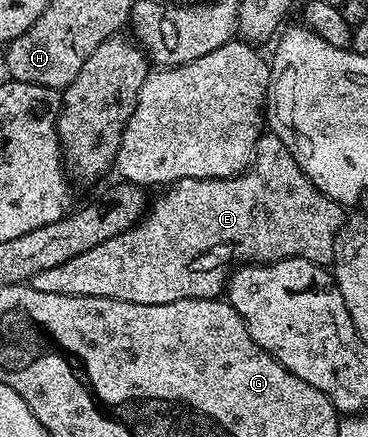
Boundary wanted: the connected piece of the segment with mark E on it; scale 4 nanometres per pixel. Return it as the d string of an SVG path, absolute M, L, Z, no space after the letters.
M262 134L257 139L257 145L253 151L253 162L241 173L240 176L228 176L212 180L211 178L183 178L175 180L164 189L165 192L157 201L148 205L147 211L142 216L138 224L128 228L123 234L115 234L115 238L107 238L107 242L99 242L95 250L87 250L87 254L75 254L69 262L63 262L63 266L51 266L49 270L39 270L27 282L30 288L46 292L47 294L67 294L68 296L94 296L95 298L111 298L112 300L122 300L123 302L135 302L136 304L166 304L167 302L179 302L180 300L215 300L226 291L229 277L235 266L243 264L274 264L277 260L287 258L303 258L312 264L322 266L328 265L333 259L335 250L335 238L341 229L343 219L342 205L335 203L327 194L323 194L303 174L299 162L283 146L283 142L278 136L272 134Z

